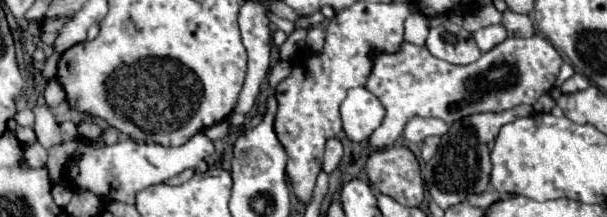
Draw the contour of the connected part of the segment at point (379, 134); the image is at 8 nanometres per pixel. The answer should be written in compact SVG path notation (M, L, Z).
M535 34L531 38L507 38L501 44L497 44L495 48L491 48L489 52L481 54L481 58L475 64L465 64L465 66L447 64L445 60L435 60L435 56L431 56L423 46L415 46L411 42L403 42L399 52L373 50L371 60L373 60L373 68L367 78L365 88L373 96L377 96L385 108L383 124L369 138L373 148L393 146L397 142L397 138L403 134L405 124L413 116L433 116L447 124L453 124L455 120L461 120L465 116L479 114L479 112L503 112L503 110L515 108L519 104L533 106L541 94L547 94L555 86L559 68L563 64L563 58L553 48L553 44L539 34Z

